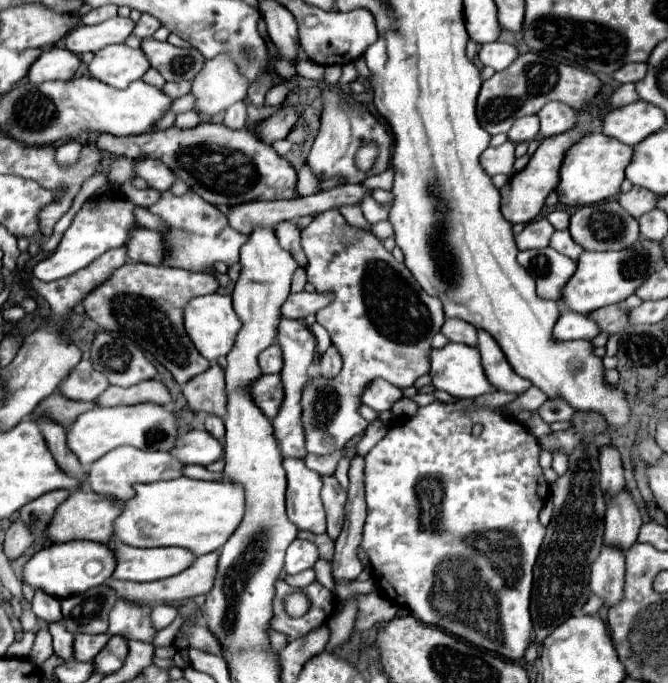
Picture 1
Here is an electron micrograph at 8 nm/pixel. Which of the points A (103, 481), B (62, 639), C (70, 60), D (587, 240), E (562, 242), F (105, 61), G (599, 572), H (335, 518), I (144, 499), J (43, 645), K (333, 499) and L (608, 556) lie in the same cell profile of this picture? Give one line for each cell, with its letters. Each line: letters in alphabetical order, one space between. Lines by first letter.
A
B
C
D
E
F
G L
H K
I
J

